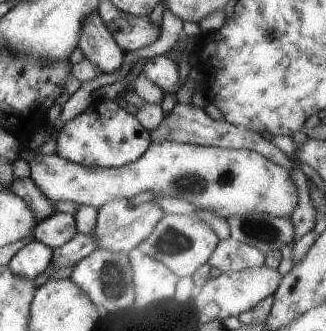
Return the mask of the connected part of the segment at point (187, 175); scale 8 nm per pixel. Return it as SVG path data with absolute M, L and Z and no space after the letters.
M164 141L151 143L141 157L116 168L85 167L55 154L40 155L21 147L18 157L28 165L33 187L51 203L73 202L96 210L112 199L131 199L138 193L150 191L160 198L184 199L198 210L213 212L225 219L253 212L287 218L298 199L298 191L286 169L254 151Z

